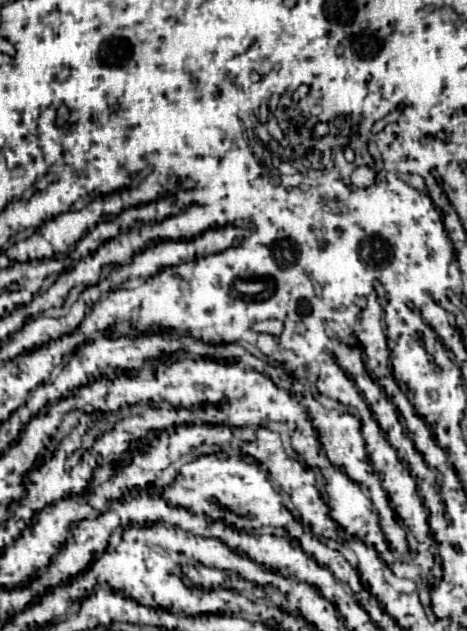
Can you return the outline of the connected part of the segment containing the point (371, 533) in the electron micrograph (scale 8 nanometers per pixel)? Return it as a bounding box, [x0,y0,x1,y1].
[324,467,392,557]

